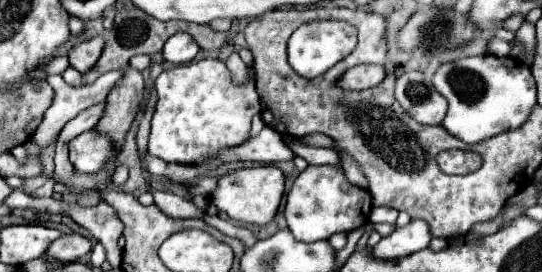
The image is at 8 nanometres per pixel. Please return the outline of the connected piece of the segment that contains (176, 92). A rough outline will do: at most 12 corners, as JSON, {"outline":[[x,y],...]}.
{"outline":[[218,59],[162,71],[148,153],[242,145],[260,99]]}

